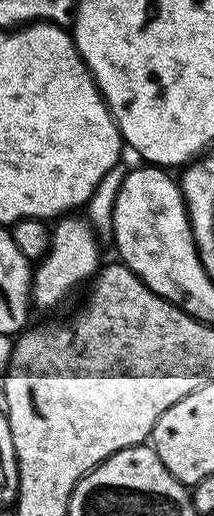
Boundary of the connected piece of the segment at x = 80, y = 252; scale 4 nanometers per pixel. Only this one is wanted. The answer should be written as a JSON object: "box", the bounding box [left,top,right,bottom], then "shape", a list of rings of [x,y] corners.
{"box":[32,216,101,310],"shape":[[[80,216],[61,217],[55,223],[57,226],[51,227],[48,251],[39,259],[32,275],[33,307],[41,306],[44,310],[54,309],[63,298],[70,297],[84,281],[87,283],[101,269],[100,246],[96,243],[96,234],[82,219],[76,217]]]}

